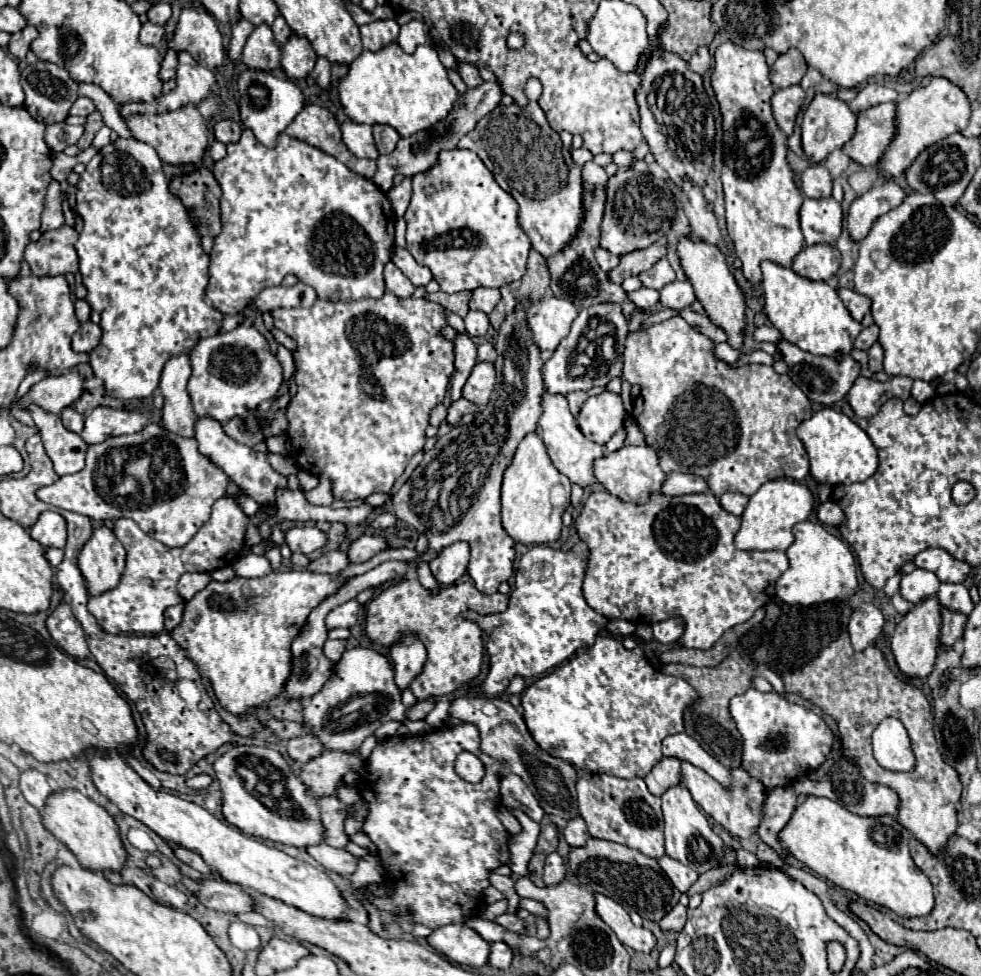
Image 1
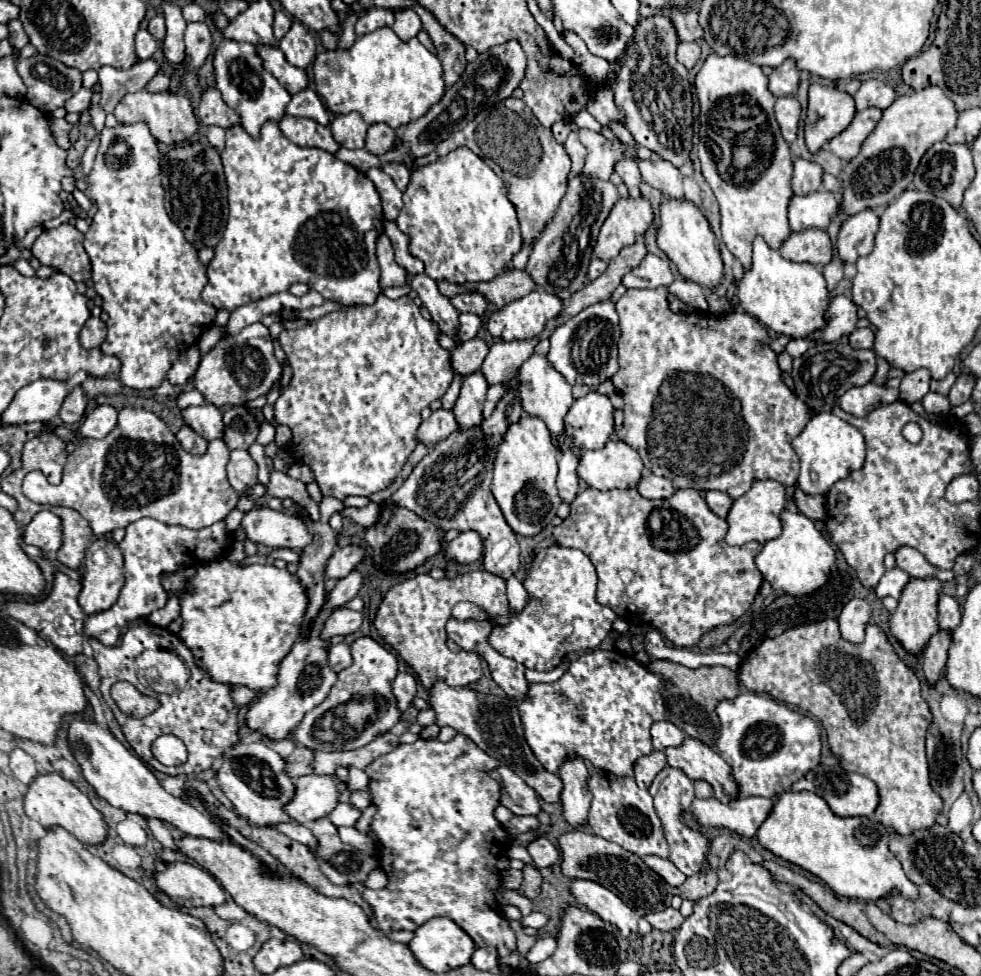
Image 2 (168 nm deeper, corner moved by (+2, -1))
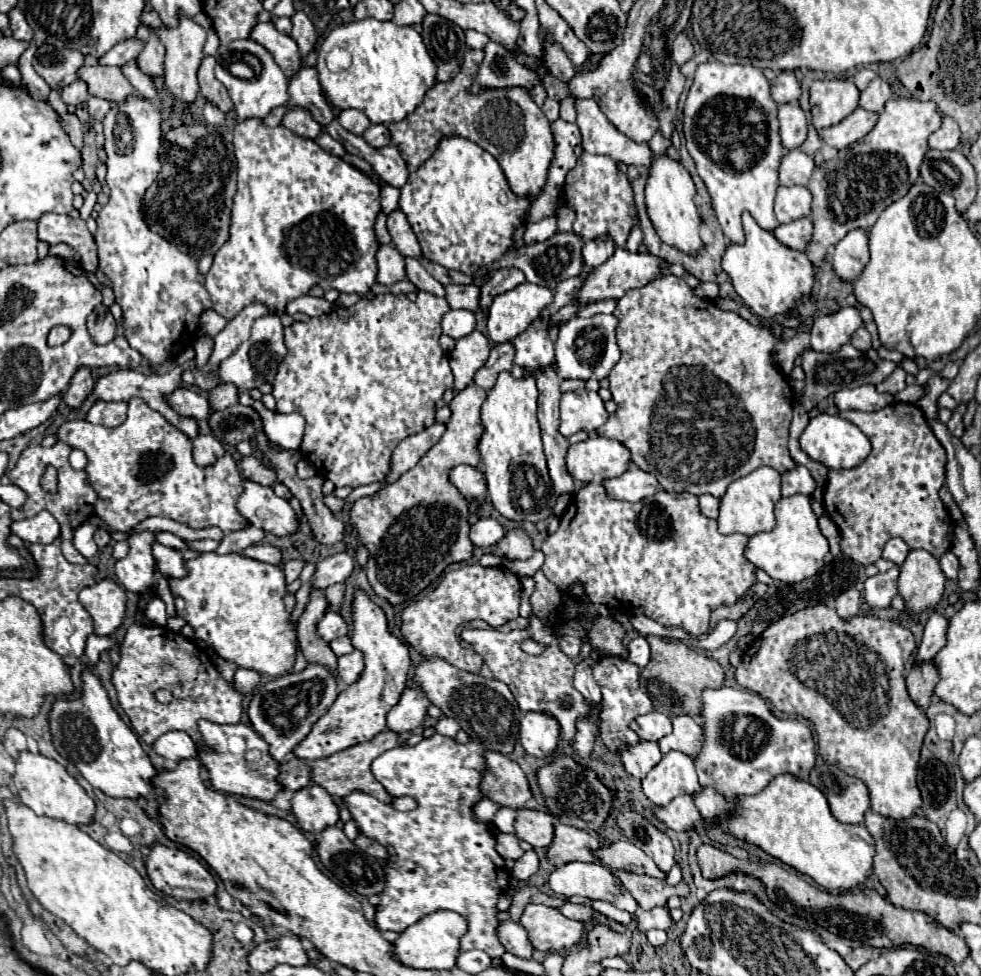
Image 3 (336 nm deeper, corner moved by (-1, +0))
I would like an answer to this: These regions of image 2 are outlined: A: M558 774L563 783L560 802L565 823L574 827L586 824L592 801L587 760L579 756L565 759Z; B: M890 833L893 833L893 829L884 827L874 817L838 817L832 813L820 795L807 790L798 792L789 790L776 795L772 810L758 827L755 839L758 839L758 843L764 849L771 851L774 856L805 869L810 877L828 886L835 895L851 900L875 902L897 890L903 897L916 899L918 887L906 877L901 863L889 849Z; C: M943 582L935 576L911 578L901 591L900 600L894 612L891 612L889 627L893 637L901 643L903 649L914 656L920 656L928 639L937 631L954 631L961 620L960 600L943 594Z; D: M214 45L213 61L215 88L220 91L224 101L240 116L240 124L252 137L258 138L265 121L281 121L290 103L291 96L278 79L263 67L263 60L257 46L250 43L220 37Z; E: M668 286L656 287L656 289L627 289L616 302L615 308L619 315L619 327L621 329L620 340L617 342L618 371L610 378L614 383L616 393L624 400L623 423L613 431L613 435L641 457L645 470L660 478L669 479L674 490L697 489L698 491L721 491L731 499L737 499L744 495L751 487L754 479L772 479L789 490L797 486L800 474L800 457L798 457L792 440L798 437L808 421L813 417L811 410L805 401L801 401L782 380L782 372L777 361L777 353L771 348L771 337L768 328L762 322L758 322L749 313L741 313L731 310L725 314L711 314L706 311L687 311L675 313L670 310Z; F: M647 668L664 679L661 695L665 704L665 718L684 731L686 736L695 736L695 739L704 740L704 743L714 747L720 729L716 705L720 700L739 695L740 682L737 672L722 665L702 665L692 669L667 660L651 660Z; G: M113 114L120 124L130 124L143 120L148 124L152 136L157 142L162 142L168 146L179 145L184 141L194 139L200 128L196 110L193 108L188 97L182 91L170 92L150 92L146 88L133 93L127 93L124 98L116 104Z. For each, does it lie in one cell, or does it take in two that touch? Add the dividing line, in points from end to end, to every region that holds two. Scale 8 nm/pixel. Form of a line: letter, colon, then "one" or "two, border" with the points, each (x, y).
A: one
B: one
C: two, border (942, 594), (938, 597), (936, 603), (936, 627), (938, 630)
D: one
E: one
F: one
G: one

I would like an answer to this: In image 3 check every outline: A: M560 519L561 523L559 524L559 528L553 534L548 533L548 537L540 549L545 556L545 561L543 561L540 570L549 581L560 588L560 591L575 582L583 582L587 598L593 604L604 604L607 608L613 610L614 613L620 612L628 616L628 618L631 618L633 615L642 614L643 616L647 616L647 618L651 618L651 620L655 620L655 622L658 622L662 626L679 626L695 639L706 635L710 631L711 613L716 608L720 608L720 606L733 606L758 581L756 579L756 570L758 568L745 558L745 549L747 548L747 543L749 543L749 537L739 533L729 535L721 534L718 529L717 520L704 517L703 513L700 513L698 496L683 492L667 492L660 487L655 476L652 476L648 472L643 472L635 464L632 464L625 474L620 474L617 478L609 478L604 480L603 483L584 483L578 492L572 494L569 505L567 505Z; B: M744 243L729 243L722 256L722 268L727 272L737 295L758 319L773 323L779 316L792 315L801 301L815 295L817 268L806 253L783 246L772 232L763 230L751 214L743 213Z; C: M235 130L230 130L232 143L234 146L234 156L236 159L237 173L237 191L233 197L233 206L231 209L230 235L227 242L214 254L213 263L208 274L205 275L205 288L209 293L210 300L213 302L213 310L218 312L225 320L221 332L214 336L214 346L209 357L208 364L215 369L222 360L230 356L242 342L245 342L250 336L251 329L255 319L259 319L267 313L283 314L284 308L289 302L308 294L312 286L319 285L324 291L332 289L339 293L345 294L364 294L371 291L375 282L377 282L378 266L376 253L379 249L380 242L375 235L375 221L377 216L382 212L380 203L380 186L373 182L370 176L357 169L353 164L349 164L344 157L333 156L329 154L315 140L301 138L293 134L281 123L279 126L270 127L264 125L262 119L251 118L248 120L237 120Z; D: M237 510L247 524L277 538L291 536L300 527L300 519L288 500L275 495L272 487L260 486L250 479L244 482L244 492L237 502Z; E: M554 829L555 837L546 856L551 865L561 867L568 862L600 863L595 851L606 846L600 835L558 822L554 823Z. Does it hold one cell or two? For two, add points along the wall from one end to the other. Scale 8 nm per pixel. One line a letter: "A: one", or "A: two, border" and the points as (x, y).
A: two, border (602, 483), (601, 485), (610, 497), (627, 501), (637, 501), (661, 488)
B: one
C: two, border (270, 312), (262, 303), (255, 301), (245, 305), (233, 317), (225, 321)
D: one
E: one

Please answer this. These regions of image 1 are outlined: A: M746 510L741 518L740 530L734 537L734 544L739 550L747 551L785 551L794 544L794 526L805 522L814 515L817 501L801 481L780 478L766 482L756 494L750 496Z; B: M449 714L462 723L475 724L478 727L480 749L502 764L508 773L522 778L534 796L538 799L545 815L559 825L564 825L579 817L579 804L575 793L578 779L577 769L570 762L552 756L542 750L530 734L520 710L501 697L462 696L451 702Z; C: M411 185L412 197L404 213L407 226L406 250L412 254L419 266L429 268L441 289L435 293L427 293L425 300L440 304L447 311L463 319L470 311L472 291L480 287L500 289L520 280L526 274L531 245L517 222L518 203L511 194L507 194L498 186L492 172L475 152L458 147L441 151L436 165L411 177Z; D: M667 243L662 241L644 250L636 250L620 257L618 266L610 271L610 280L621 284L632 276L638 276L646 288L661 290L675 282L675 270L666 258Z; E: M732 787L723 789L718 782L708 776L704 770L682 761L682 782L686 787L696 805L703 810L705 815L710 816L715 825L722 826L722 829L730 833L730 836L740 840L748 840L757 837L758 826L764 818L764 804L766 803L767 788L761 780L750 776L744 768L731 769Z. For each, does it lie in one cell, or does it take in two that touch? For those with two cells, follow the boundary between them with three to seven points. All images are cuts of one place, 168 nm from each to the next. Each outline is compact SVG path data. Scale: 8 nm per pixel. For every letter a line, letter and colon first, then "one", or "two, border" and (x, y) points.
A: one
B: one
C: two, border (441, 291), (443, 290), (447, 293), (460, 292), (463, 289), (471, 291)
D: two, border (665, 257), (658, 259), (648, 269), (637, 275)
E: one

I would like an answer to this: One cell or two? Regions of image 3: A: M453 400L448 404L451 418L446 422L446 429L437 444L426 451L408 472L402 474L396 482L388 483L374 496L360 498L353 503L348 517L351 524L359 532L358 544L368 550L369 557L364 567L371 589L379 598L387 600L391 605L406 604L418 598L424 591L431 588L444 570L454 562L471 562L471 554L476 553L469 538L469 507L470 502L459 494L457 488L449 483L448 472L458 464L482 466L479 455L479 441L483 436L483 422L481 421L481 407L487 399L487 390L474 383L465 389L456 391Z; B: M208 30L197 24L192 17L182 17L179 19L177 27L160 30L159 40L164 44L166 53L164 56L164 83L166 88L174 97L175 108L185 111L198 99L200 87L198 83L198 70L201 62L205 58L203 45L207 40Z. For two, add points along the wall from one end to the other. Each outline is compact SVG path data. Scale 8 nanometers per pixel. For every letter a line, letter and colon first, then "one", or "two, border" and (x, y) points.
A: one
B: one

